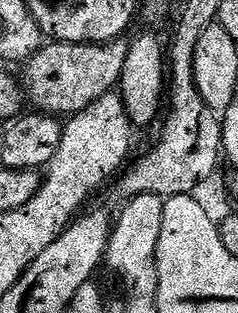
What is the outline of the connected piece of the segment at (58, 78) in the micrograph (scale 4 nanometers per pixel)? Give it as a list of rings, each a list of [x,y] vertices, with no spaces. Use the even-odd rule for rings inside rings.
[[[118,39],[104,43],[49,43],[42,47],[30,59],[24,62],[23,89],[28,100],[33,101],[38,110],[54,115],[72,115],[91,107],[95,99],[114,92],[118,88],[123,71],[123,63],[127,63],[129,41]]]

